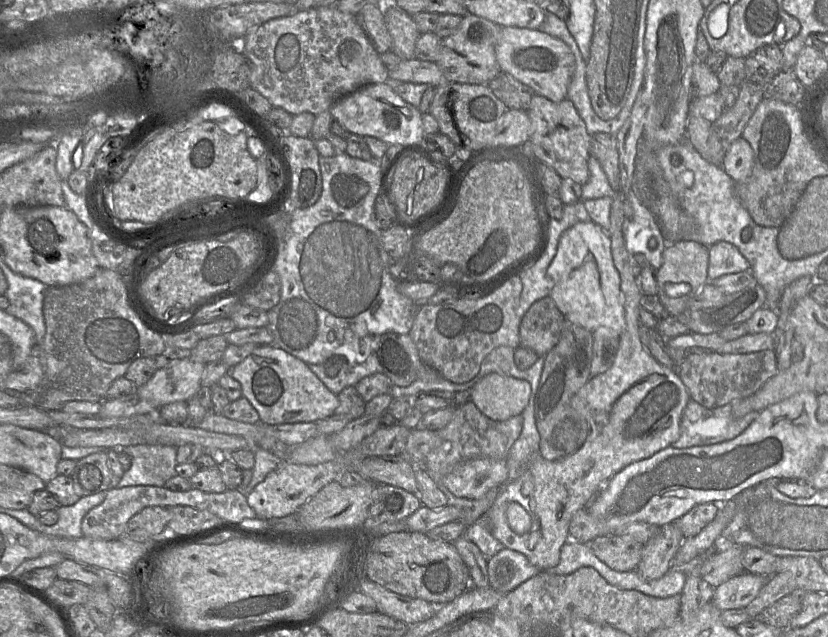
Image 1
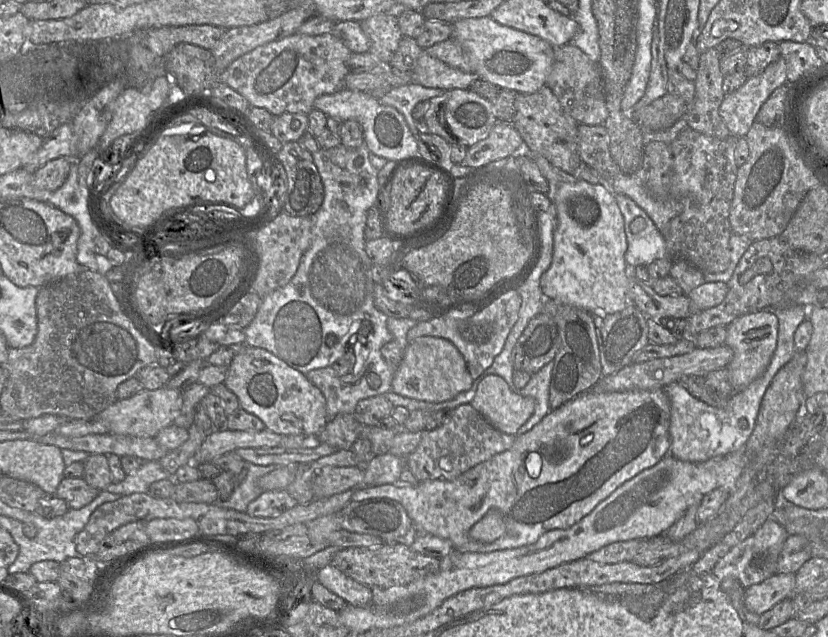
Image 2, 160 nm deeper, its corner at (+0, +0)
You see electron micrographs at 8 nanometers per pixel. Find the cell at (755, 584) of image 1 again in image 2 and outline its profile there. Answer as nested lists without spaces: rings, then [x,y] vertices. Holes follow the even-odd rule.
[[[795,573],[775,574],[745,589],[744,603],[749,612],[760,615],[777,603],[795,595]]]

